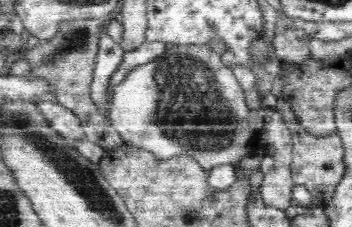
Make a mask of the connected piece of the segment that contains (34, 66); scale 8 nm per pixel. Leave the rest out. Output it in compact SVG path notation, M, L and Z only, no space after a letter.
M89 17L61 19L50 37L41 39L31 48L23 47L17 56L29 64L29 70L23 74L23 79L41 81L61 106L72 110L80 118L86 139L108 150L123 144L124 140L111 124L109 117L92 104L90 97L90 82L98 53L98 26L99 22Z

